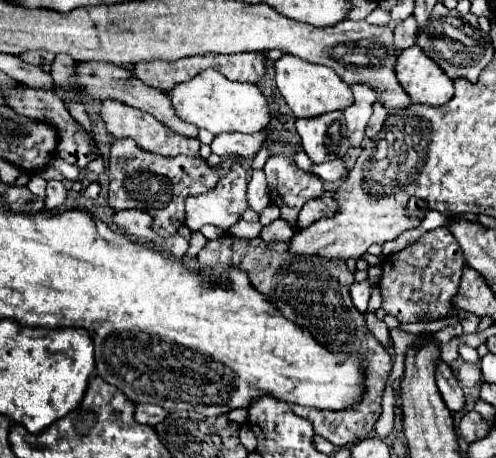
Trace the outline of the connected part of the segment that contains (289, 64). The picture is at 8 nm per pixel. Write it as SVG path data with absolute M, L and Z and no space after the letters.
M282 55L278 61L274 61L274 69L276 85L296 117L318 117L328 111L346 109L352 103L350 87L330 67L314 65L292 55Z

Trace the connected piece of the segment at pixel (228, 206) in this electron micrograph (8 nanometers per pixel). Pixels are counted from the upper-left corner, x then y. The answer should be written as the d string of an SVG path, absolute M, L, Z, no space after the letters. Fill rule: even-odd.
M240 163L218 181L218 185L202 195L192 195L186 201L186 225L198 231L202 225L214 225L222 231L232 227L248 209L246 203L248 173Z

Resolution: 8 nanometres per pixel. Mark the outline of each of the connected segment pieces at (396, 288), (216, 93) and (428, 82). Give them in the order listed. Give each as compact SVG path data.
M444 227L432 229L424 239L414 245L384 257L382 261L382 277L378 289L382 293L382 309L388 315L394 315L400 323L416 323L416 321L434 321L442 319L452 309L452 297L458 291L458 283L462 277L464 255Z
M206 69L198 73L194 79L186 83L178 83L172 91L168 91L168 97L172 101L176 115L182 121L208 129L214 135L226 131L258 133L270 121L270 109L266 105L266 99L254 83L230 81L224 75L220 75L216 69Z
M418 45L404 49L396 63L396 77L410 95L412 103L444 105L454 95L454 81L420 51Z

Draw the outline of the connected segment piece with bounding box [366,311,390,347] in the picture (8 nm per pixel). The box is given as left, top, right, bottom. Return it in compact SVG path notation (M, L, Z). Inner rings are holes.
M366 311L366 325L370 329L370 333L380 341L380 345L388 347L390 345L390 333L388 333L388 327L384 325L384 321L378 321L372 311Z

